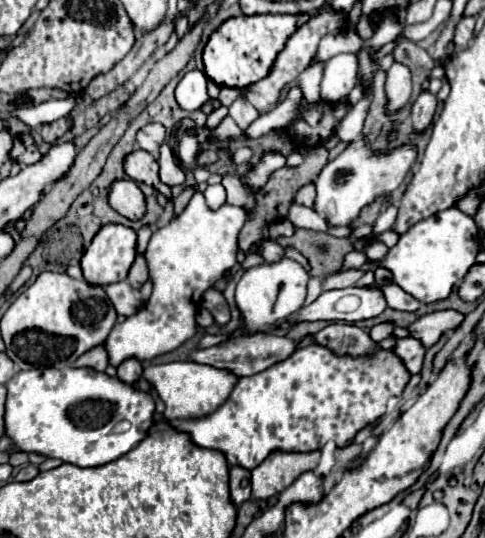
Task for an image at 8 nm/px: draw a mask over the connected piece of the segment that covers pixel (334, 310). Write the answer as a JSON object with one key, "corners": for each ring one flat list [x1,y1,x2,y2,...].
{"corners":[[345,287,323,291,311,305,301,307,297,313,287,317,289,323,295,321,345,321,355,323,361,319,377,317,387,307,383,291,375,287]]}

